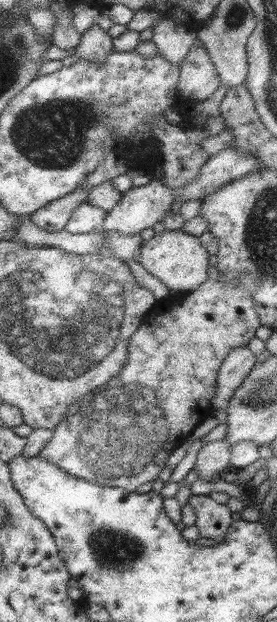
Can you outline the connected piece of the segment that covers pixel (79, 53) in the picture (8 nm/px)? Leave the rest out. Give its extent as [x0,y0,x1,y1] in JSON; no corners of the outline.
[76,25,114,63]

